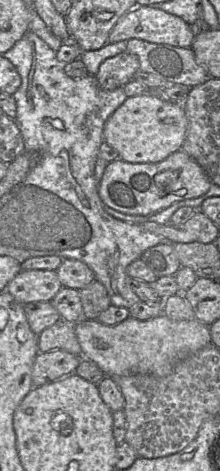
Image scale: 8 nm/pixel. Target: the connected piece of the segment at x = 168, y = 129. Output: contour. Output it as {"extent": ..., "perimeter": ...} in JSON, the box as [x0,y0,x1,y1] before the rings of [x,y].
{"extent":[103,94,187,163],"perimeter":[[[151,94],[128,97],[105,122],[103,139],[129,163],[159,163],[181,150],[187,130],[185,109]]]}

